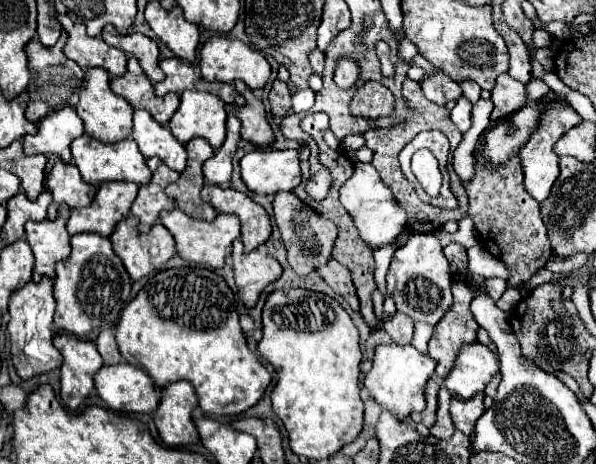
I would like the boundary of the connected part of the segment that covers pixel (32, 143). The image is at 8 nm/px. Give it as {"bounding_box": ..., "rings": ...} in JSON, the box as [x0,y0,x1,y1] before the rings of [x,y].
{"bounding_box":[23,107,83,163],"rings":[[[63,107],[37,123],[35,135],[23,137],[25,155],[59,155],[65,163],[71,161],[71,141],[83,135],[83,121],[73,107]]]}

